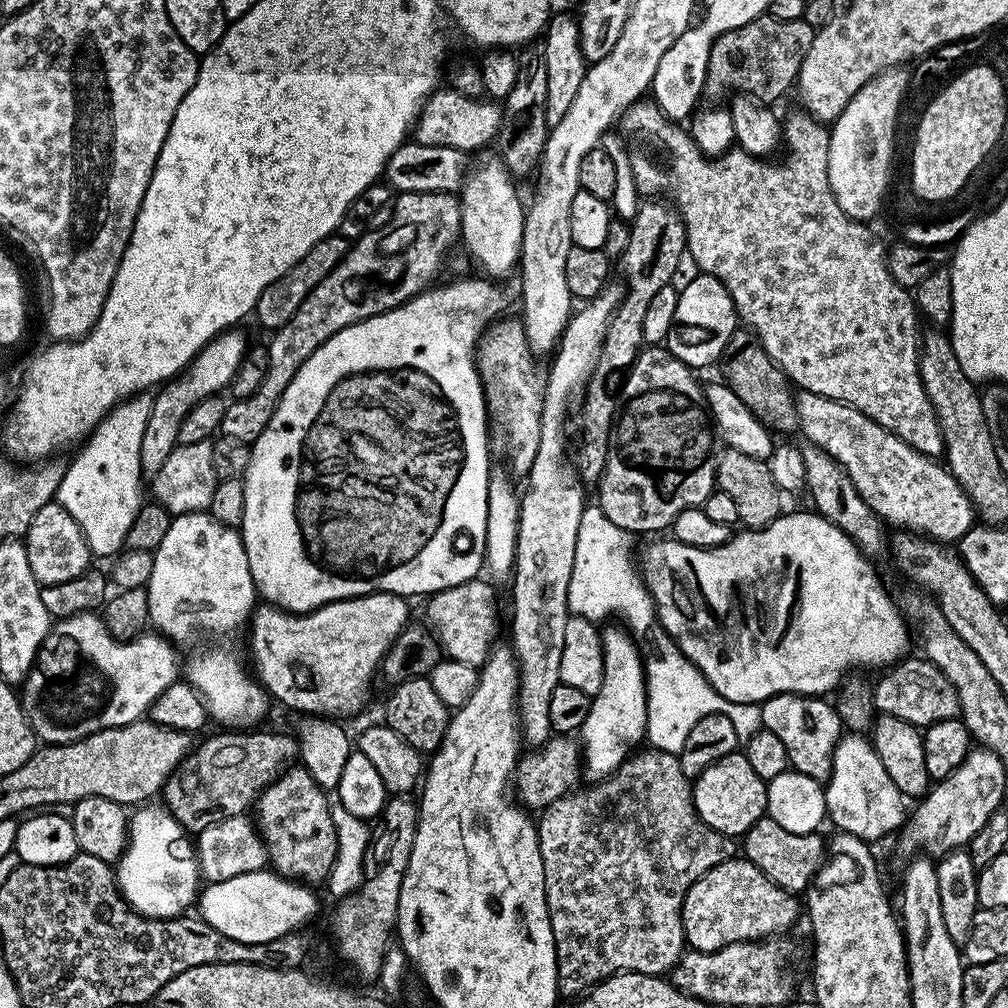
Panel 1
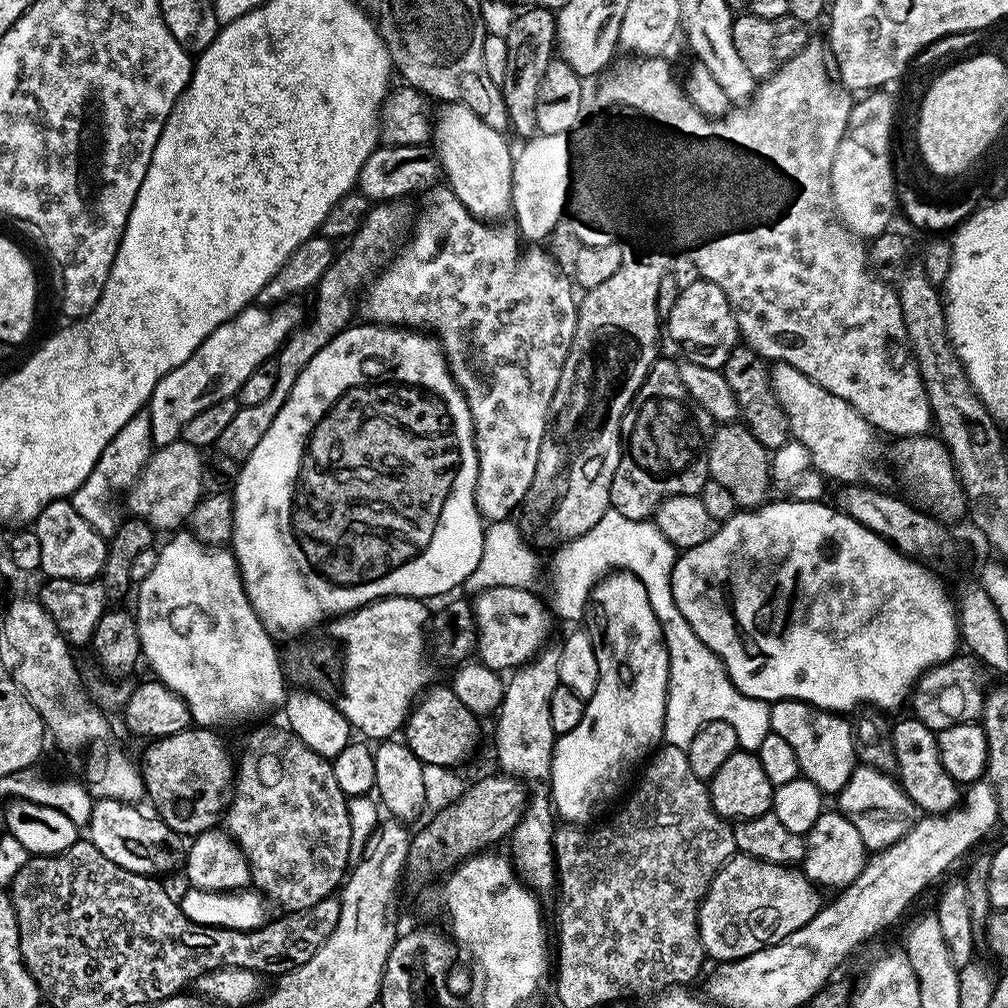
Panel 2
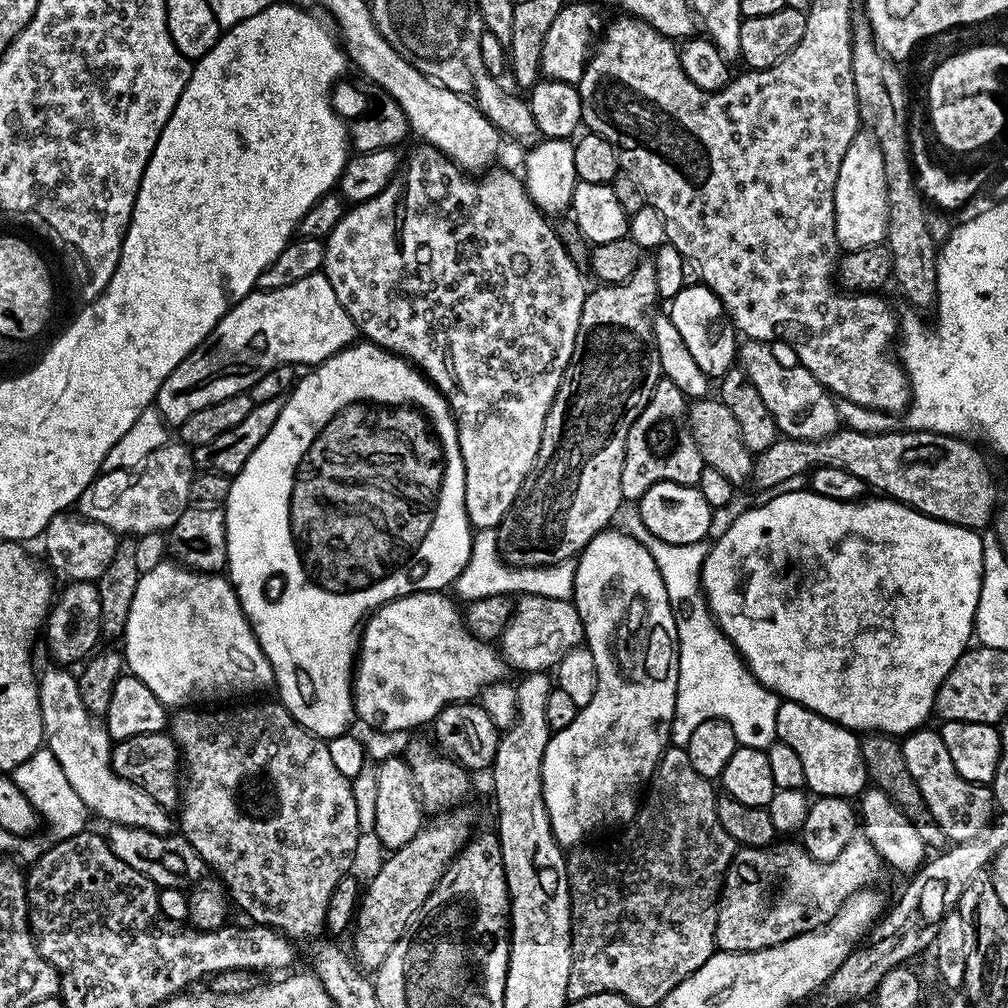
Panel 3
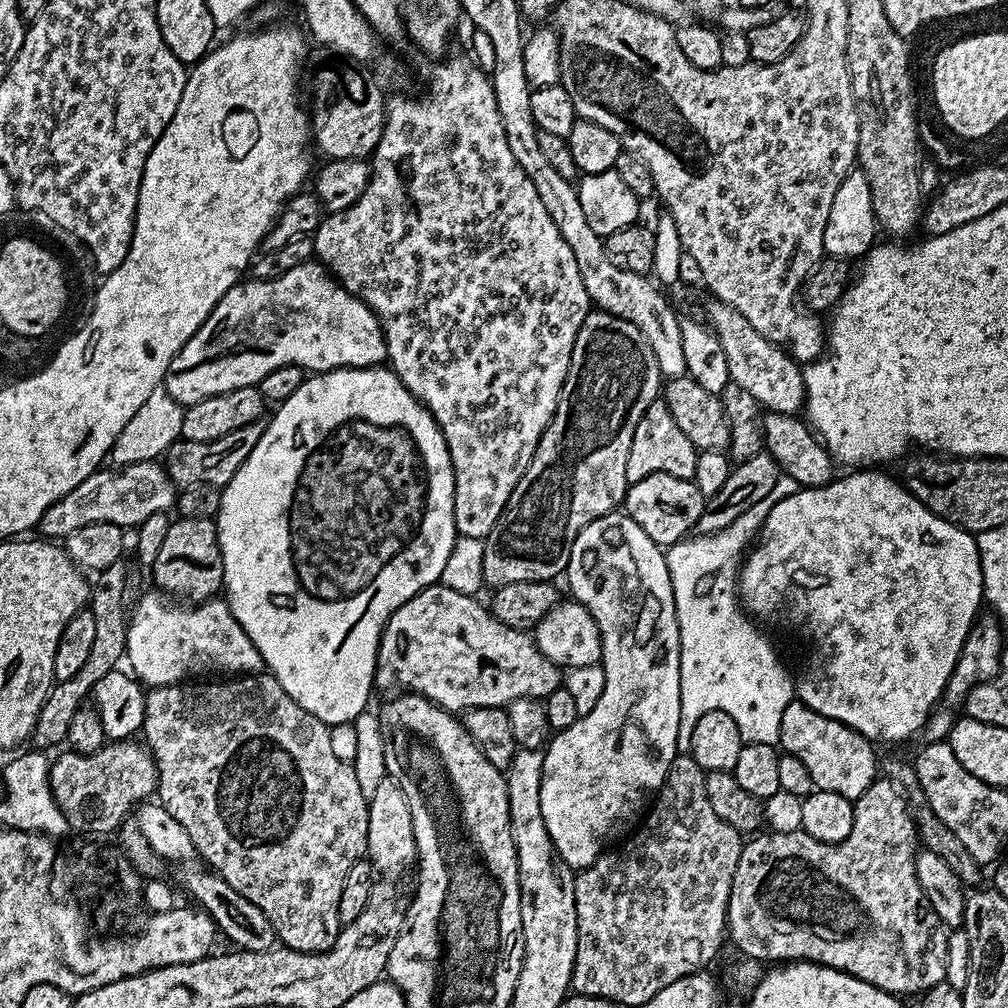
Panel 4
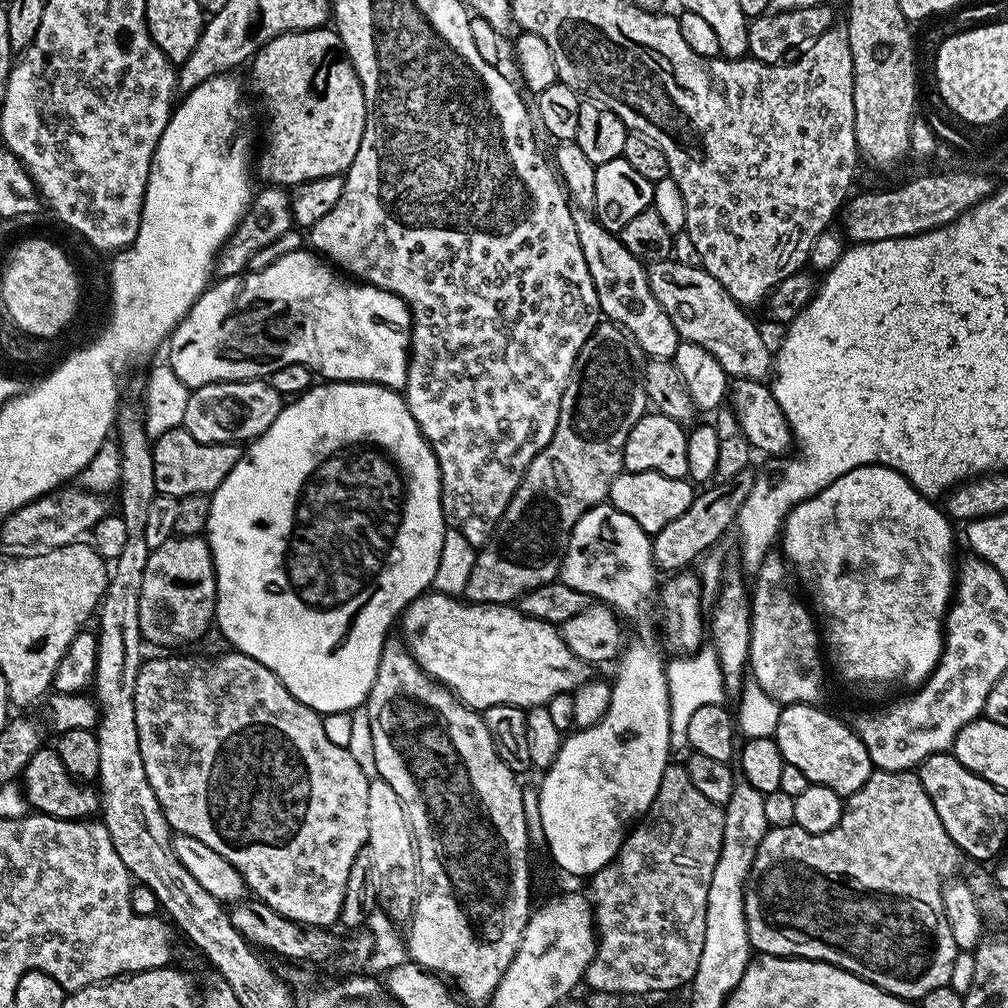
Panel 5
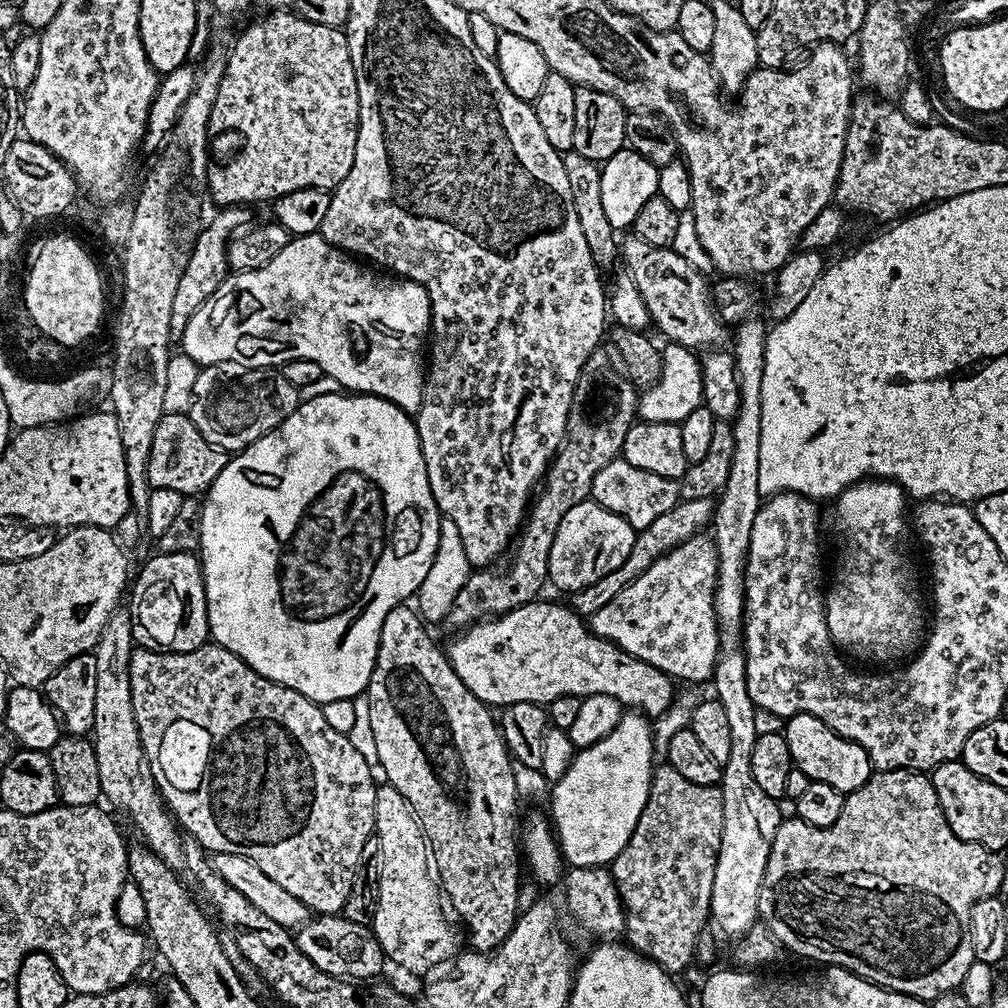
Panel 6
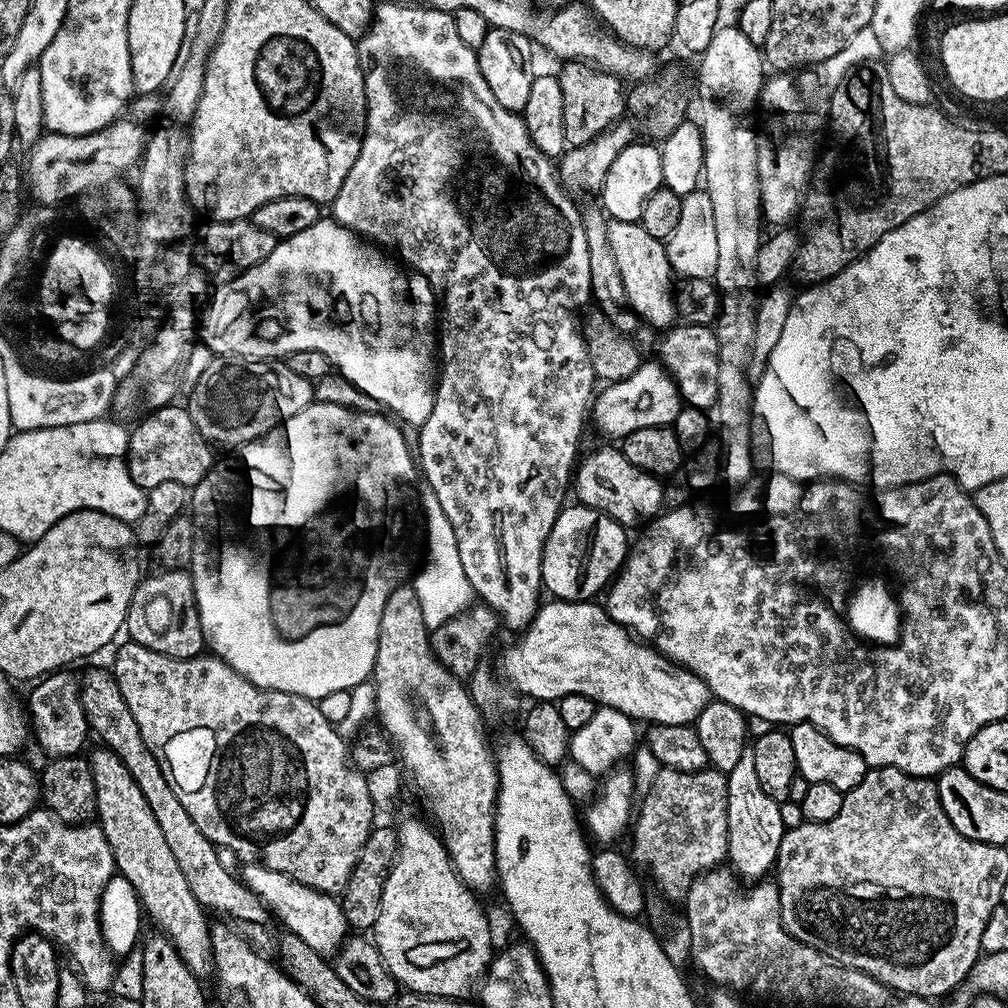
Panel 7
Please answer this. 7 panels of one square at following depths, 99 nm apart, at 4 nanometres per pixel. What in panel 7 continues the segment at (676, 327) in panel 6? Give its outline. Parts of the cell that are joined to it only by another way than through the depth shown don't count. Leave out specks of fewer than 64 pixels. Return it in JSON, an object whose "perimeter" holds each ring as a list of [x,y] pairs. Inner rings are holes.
{"perimeter":[[[635,220],[608,221],[610,249],[621,270],[629,306],[646,325],[653,324],[659,330],[667,330],[677,323],[678,313],[674,299],[674,273],[668,255],[664,249],[665,241],[653,238],[640,223]]]}

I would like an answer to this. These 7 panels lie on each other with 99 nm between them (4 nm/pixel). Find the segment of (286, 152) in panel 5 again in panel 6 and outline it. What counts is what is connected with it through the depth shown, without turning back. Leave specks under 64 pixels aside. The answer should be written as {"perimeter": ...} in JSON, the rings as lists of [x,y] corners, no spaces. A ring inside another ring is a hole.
{"perimeter":[[[272,10],[261,20],[256,20],[236,41],[228,52],[226,70],[222,74],[222,82],[218,86],[218,98],[214,98],[214,110],[210,114],[210,128],[213,133],[224,132],[229,128],[237,132],[244,139],[244,149],[233,158],[229,164],[209,171],[208,192],[216,206],[256,206],[259,200],[275,202],[282,194],[290,194],[290,190],[302,190],[303,188],[322,188],[331,190],[339,186],[342,178],[350,174],[350,166],[354,166],[354,146],[358,138],[358,86],[354,66],[350,62],[350,50],[348,49],[348,37],[339,28],[322,26],[310,22],[306,18],[296,15],[294,12]]]}

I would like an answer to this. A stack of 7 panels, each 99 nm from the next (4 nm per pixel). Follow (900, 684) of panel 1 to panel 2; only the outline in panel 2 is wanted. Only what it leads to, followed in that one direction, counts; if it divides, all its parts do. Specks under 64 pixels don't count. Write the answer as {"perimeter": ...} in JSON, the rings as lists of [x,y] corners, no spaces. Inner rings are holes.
{"perimeter":[[[957,654],[945,664],[935,664],[930,671],[921,674],[920,679],[916,682],[916,687],[910,693],[911,715],[915,719],[921,720],[934,733],[946,730],[955,724],[970,724],[979,721],[984,715],[984,698],[986,695],[984,676],[980,671],[982,671],[981,665],[968,654]]]}

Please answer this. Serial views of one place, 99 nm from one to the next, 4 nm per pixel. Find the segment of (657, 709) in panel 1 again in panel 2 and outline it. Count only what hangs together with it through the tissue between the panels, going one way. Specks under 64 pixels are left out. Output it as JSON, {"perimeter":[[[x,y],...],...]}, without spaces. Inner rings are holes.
{"perimeter":[[[609,510],[606,514],[602,514],[602,518],[595,526],[586,530],[586,534],[561,543],[559,548],[556,557],[552,560],[552,598],[556,606],[555,615],[557,617],[560,615],[564,620],[583,621],[586,616],[588,597],[591,596],[596,584],[610,572],[617,570],[633,572],[646,586],[650,604],[662,626],[664,645],[668,651],[668,697],[664,715],[664,740],[686,750],[690,746],[694,734],[698,734],[700,727],[721,720],[730,722],[730,726],[734,726],[734,734],[738,734],[738,742],[743,751],[757,753],[762,742],[772,730],[770,726],[772,709],[769,701],[743,696],[728,677],[723,662],[713,654],[710,646],[706,646],[702,642],[702,638],[698,638],[698,634],[694,634],[690,622],[686,622],[686,618],[682,616],[682,610],[678,610],[672,597],[672,572],[675,570],[678,549],[675,544],[664,537],[662,530],[657,528],[651,519],[635,520]]]}

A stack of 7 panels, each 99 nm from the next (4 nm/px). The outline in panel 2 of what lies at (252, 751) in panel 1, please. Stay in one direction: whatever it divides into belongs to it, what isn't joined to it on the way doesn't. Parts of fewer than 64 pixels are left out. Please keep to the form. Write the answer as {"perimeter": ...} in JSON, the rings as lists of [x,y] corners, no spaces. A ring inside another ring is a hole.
{"perimeter":[[[191,727],[178,734],[152,740],[144,752],[144,761],[139,761],[138,769],[144,778],[147,799],[152,799],[155,815],[170,830],[182,838],[195,838],[201,832],[215,829],[221,821],[234,787],[234,756],[224,749],[224,740],[219,731],[210,728]]]}

